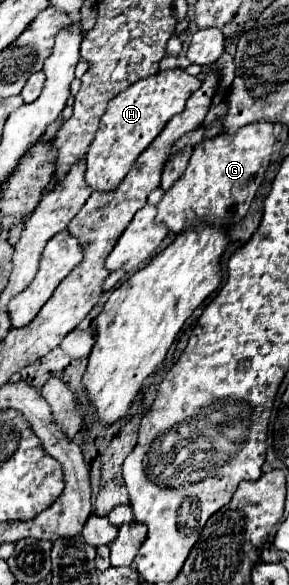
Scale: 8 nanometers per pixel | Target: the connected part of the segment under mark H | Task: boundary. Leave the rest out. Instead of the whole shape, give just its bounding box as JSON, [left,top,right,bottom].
[86,68,200,190]

